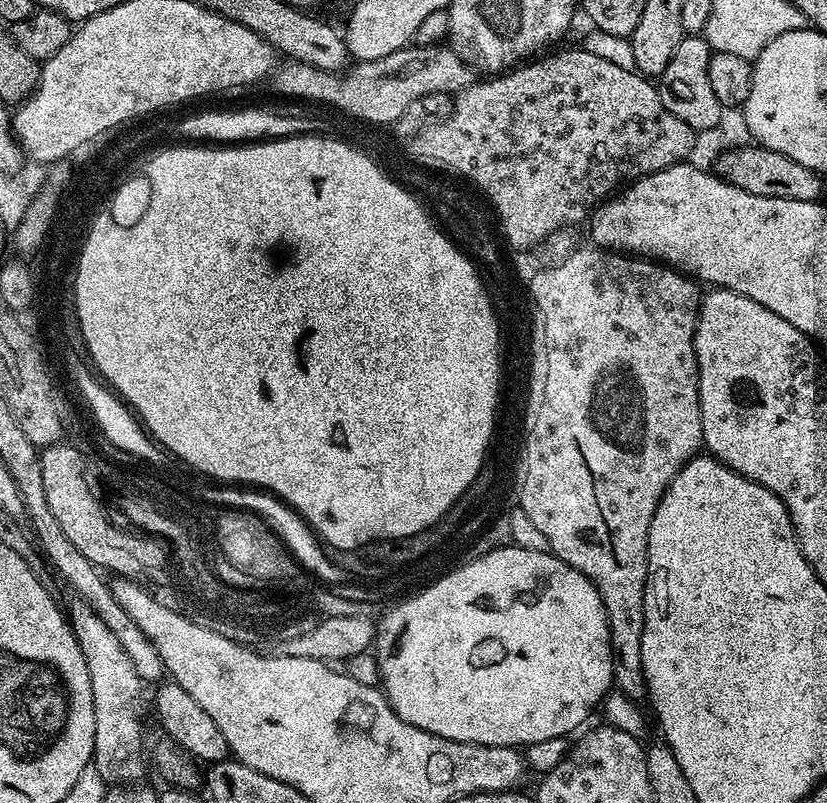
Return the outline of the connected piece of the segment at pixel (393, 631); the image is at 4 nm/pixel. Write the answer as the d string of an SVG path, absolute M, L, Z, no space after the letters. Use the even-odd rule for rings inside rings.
M501 546L477 555L467 562L438 578L426 588L409 595L388 617L384 625L379 625L374 640L374 655L380 667L380 684L388 698L388 705L410 726L438 734L438 738L447 740L469 740L475 744L493 744L494 746L527 746L542 742L546 738L568 736L591 714L603 705L605 697L613 691L612 679L612 639L608 629L608 619L602 598L598 590L574 566L562 562L551 552L538 553L517 546Z

